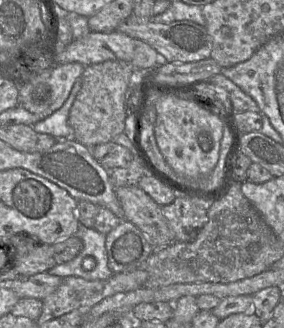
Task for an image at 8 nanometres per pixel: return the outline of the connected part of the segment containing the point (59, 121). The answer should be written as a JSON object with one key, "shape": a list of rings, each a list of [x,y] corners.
{"shape":[[[78,79],[69,94],[69,97],[64,104],[49,117],[38,121],[32,128],[43,134],[52,135],[54,138],[67,138],[74,139],[74,130],[68,123],[70,109],[74,103],[74,100],[81,90],[81,79]]]}

